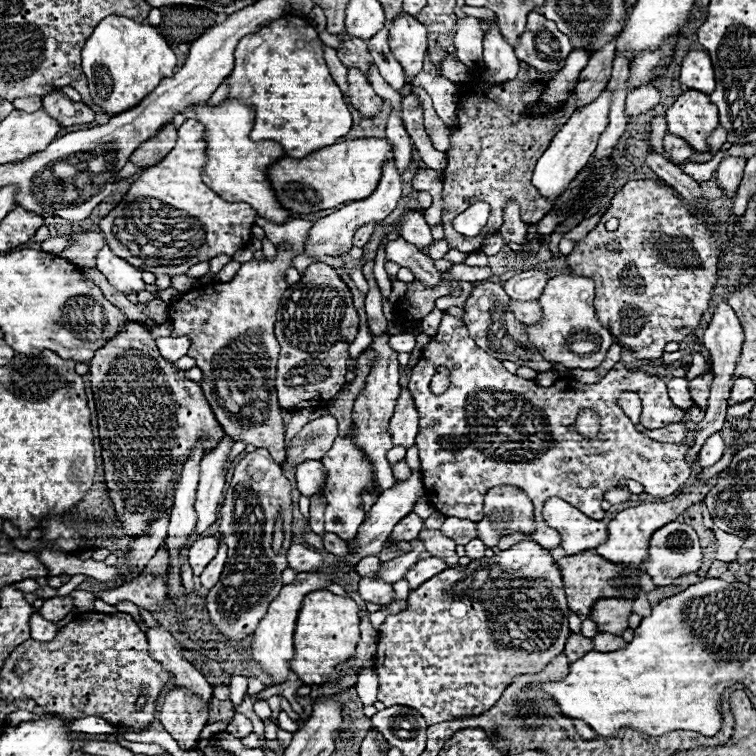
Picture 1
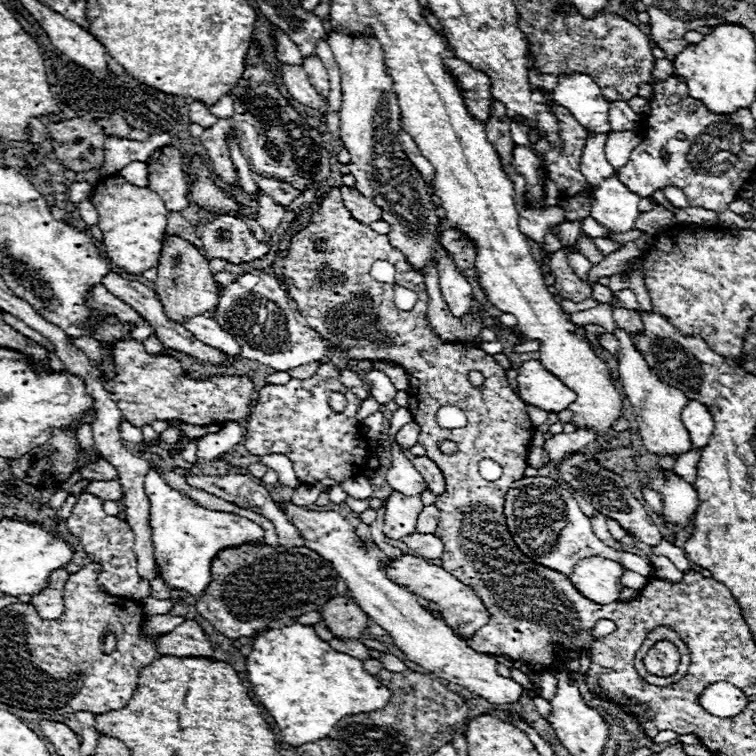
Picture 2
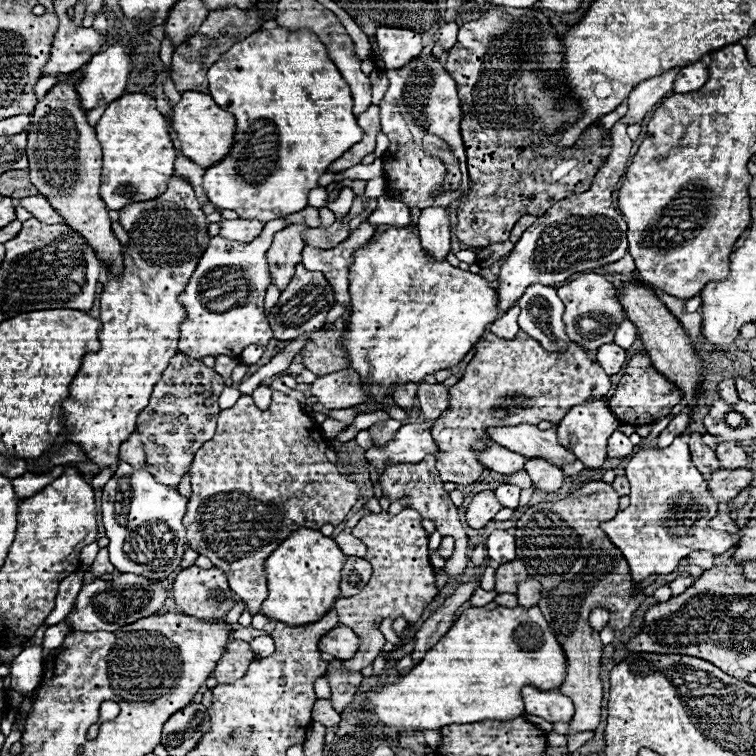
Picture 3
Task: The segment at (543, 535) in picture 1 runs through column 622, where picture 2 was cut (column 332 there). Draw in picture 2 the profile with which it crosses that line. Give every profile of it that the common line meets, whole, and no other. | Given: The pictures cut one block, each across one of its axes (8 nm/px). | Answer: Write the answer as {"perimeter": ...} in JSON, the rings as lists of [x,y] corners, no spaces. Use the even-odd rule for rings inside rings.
{"perimeter":[[[322,364],[318,372],[312,378],[298,380],[292,378],[284,386],[268,384],[258,392],[258,398],[254,400],[252,412],[248,416],[246,424],[246,436],[244,436],[244,446],[248,448],[250,454],[256,456],[266,456],[266,454],[284,454],[292,460],[296,478],[302,484],[318,484],[320,480],[334,480],[334,482],[344,482],[352,476],[364,474],[366,470],[366,460],[370,456],[368,442],[364,440],[364,434],[360,434],[360,422],[354,418],[356,410],[360,408],[360,400],[340,382],[340,372],[332,364]],[[332,392],[344,392],[348,404],[342,414],[334,414],[328,406],[328,396]]]}

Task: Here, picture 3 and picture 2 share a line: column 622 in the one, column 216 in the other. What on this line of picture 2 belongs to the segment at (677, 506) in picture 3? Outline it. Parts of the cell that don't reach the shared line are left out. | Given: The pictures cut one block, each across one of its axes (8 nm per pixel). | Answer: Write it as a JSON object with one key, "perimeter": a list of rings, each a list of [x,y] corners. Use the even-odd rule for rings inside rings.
{"perimeter":[[[150,468],[144,478],[144,492],[150,500],[154,558],[160,564],[160,578],[168,588],[184,590],[198,598],[210,584],[210,566],[220,550],[250,542],[264,542],[262,526],[232,512],[206,510],[180,490],[168,486],[156,468]]]}

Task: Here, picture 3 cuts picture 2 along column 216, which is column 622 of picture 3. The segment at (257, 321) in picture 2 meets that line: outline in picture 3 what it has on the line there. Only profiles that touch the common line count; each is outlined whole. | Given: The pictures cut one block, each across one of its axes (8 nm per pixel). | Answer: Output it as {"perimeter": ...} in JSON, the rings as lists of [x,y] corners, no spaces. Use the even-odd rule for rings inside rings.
{"perimeter":[[[580,274],[570,284],[558,288],[558,296],[566,306],[564,324],[566,334],[572,342],[576,342],[588,352],[614,342],[616,328],[626,320],[626,312],[618,300],[618,286],[612,282],[610,274]]]}

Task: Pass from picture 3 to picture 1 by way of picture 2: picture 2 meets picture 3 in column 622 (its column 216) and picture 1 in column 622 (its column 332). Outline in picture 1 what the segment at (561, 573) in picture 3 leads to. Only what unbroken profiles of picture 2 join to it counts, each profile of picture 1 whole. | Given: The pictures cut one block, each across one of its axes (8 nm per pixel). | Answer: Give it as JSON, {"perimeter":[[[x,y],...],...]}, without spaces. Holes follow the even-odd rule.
{"perimeter":[[[592,550],[574,554],[574,556],[564,556],[558,560],[558,566],[562,572],[568,606],[578,616],[590,616],[592,606],[602,598],[636,598],[638,594],[640,570],[620,568],[618,564],[612,564],[602,556],[594,554]]]}

